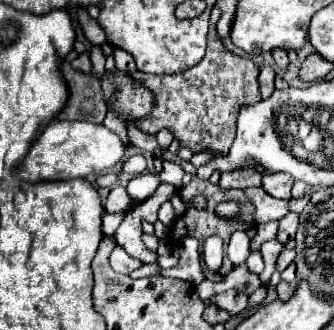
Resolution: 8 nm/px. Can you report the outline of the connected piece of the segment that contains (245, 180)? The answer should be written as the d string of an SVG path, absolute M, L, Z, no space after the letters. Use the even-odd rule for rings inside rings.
M241 169L241 171L229 171L221 173L219 179L221 189L247 189L247 187L261 187L261 175L253 169Z

